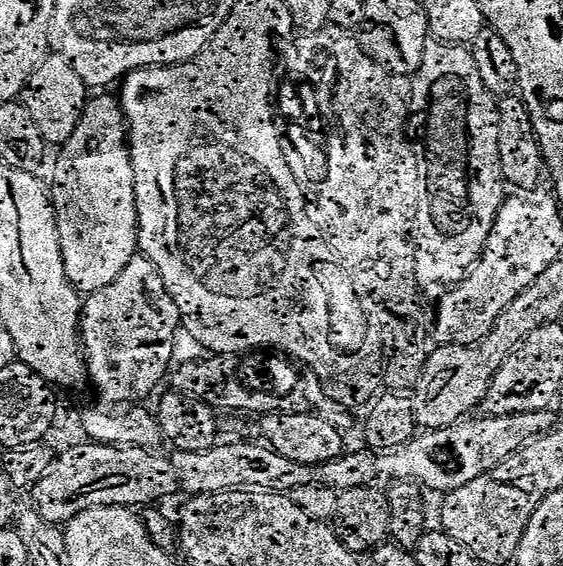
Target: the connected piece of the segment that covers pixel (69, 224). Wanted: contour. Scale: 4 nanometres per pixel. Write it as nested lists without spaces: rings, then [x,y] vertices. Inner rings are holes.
[[[109,94],[94,95],[86,103],[83,110],[83,118],[79,122],[79,126],[75,126],[75,134],[71,134],[71,138],[66,144],[60,145],[58,152],[61,153],[58,154],[57,165],[53,168],[53,180],[51,178],[55,214],[58,216],[59,246],[63,254],[63,266],[65,267],[67,278],[73,283],[73,287],[82,294],[98,292],[99,290],[103,290],[103,286],[111,286],[111,282],[115,282],[115,278],[119,278],[119,274],[123,274],[127,262],[131,262],[131,258],[138,255],[139,252],[137,246],[137,203],[135,202],[135,186],[133,185],[133,167],[131,166],[131,158],[129,157],[125,113],[122,112],[120,103],[114,97],[112,100],[111,97],[105,95]]]

